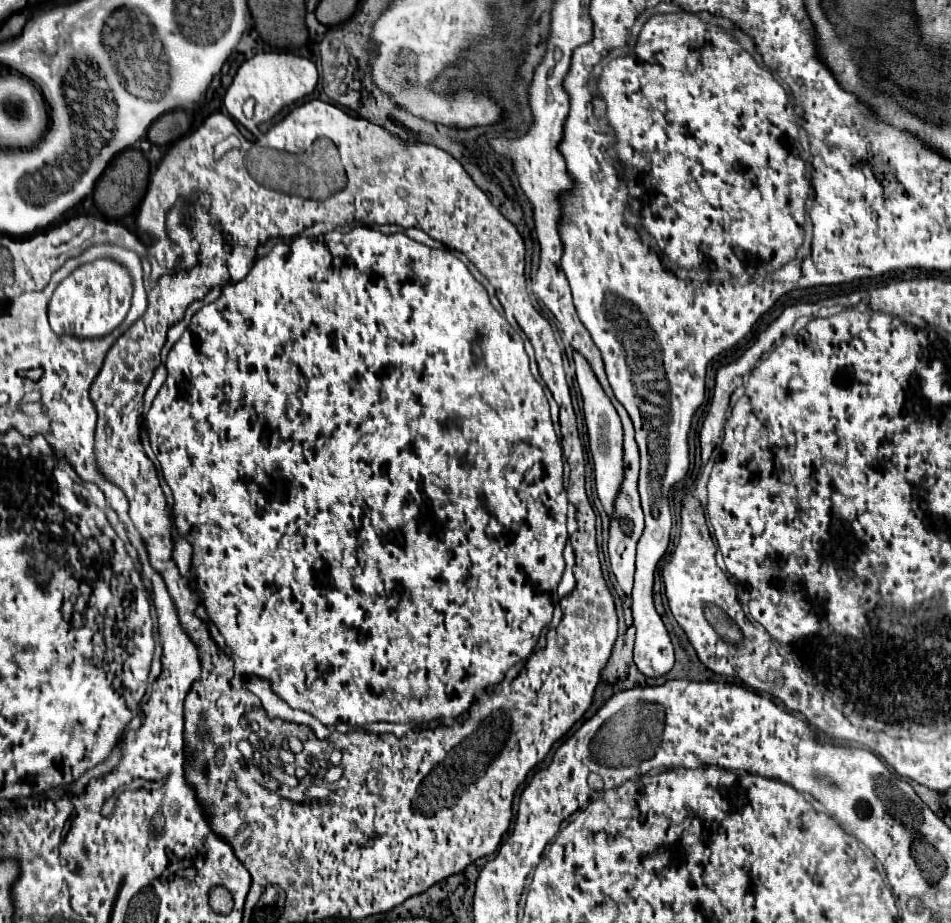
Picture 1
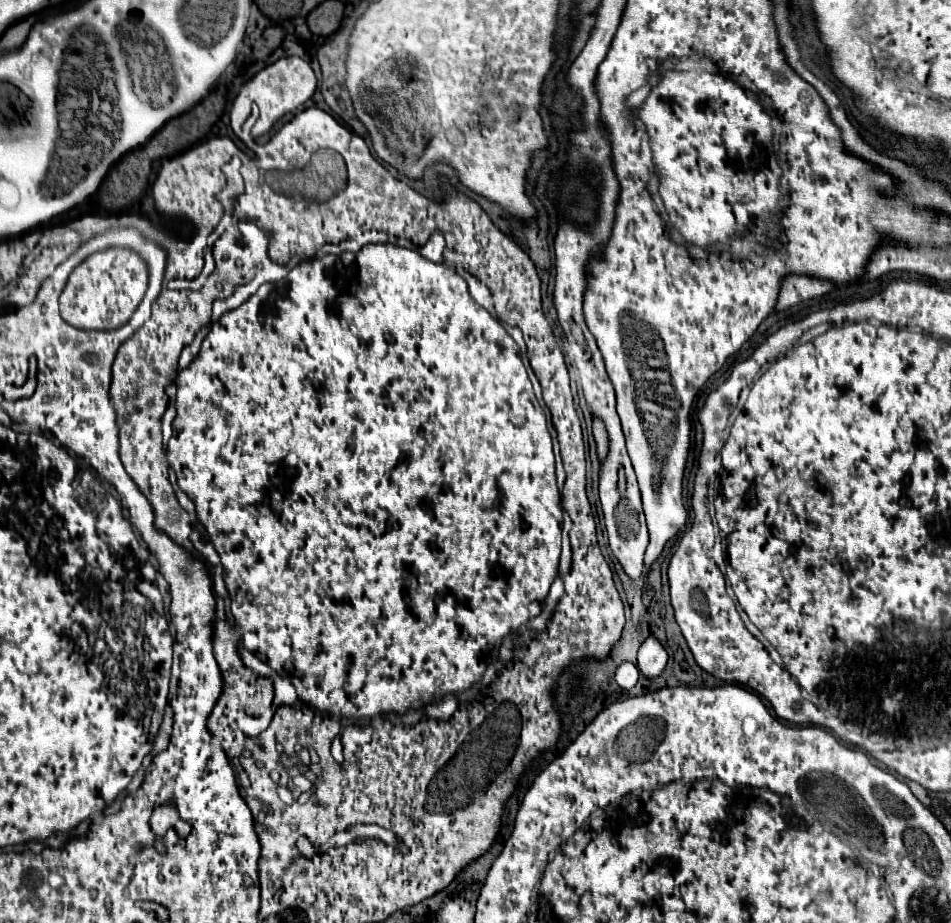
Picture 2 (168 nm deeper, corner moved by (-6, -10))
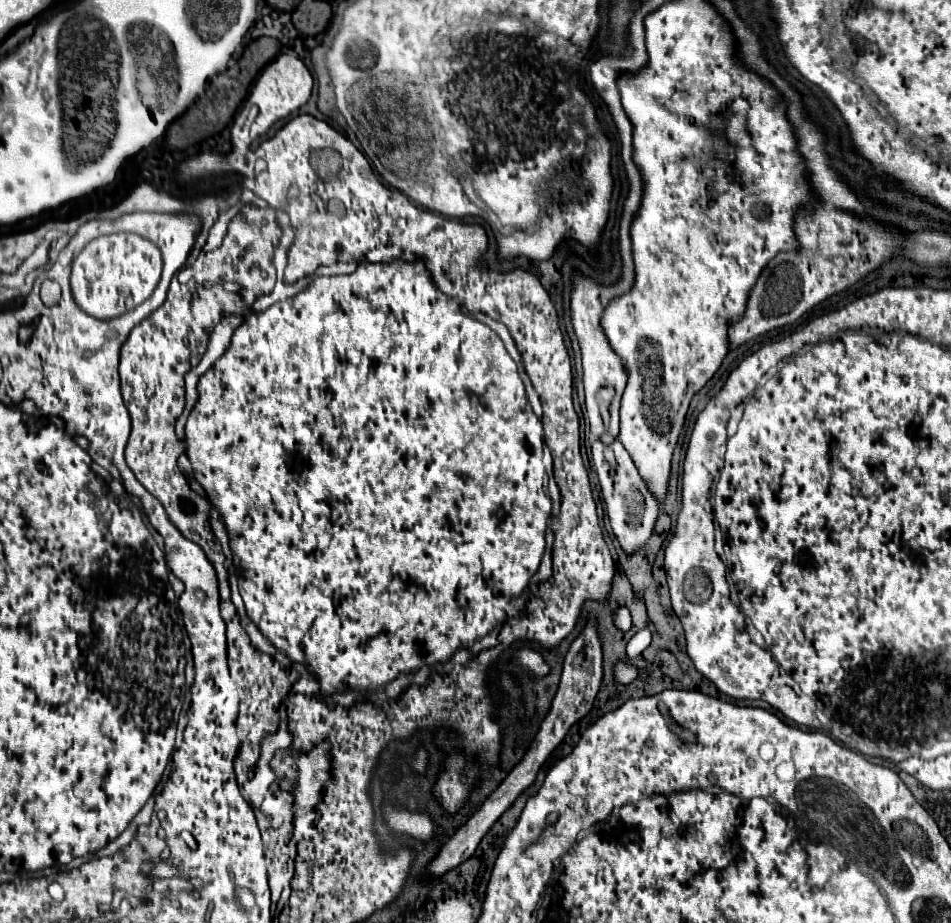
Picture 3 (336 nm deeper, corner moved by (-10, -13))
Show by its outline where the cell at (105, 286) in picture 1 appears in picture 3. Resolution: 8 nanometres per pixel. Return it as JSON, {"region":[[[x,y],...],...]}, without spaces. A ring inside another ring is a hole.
{"region":[[[116,232],[98,236],[96,240],[88,242],[84,250],[76,256],[72,264],[72,294],[78,306],[94,318],[116,318],[138,304],[142,304],[154,292],[162,272],[162,252],[154,242],[130,234],[130,232]]]}

